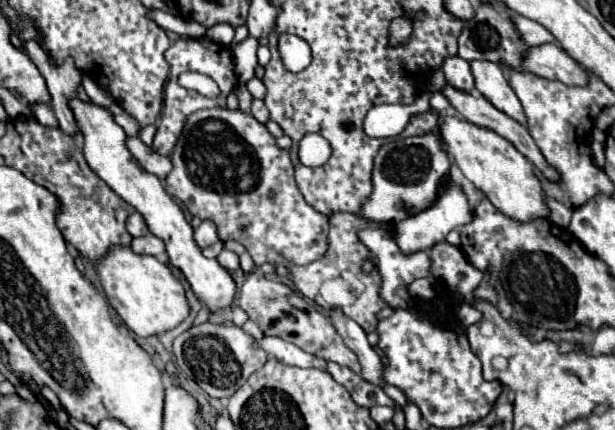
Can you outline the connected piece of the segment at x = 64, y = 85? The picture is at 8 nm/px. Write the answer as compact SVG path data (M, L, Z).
M23 41L31 61L37 65L37 69L41 71L41 75L47 81L49 93L53 97L51 105L53 105L53 113L59 121L59 127L65 135L75 135L77 123L73 121L73 113L69 109L69 97L77 95L77 85L81 83L83 73L75 67L75 61L69 57L65 59L57 69L53 69L49 65L49 61L45 61L45 53L41 53L41 49L37 49L37 45L29 45L29 41Z

